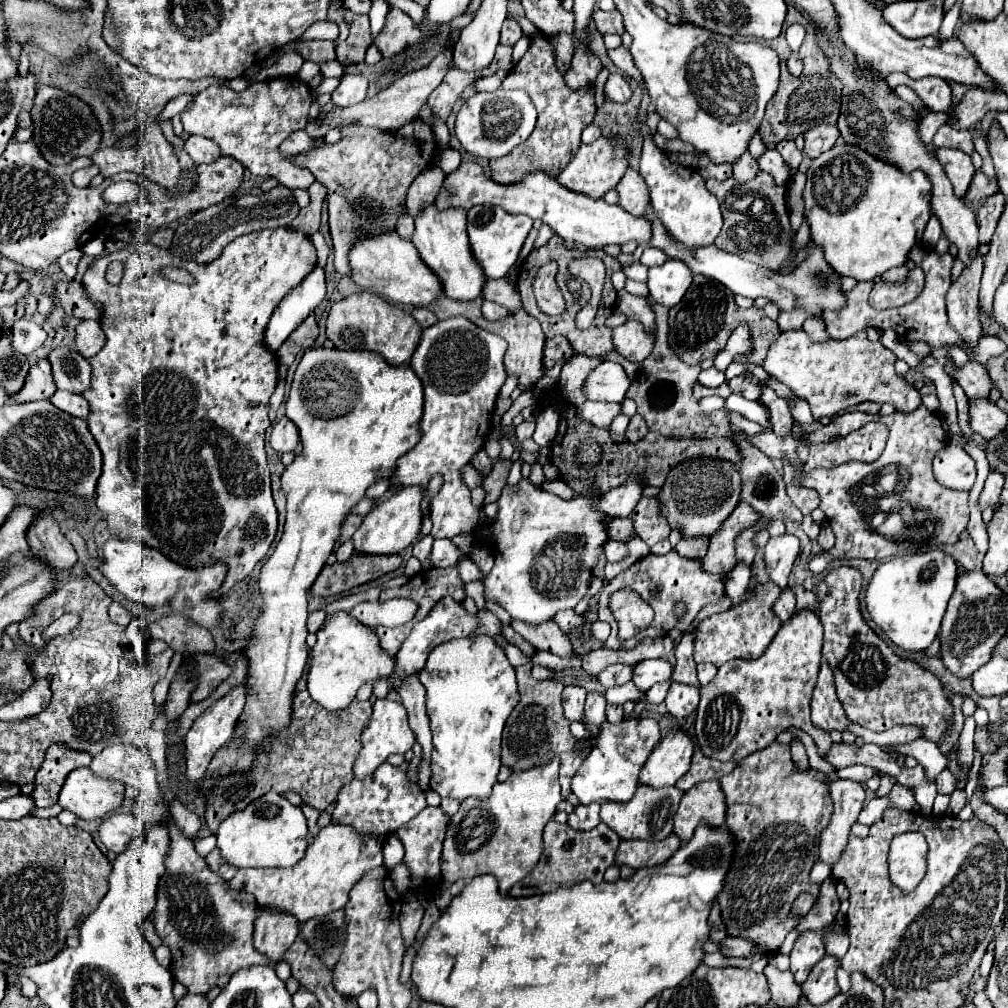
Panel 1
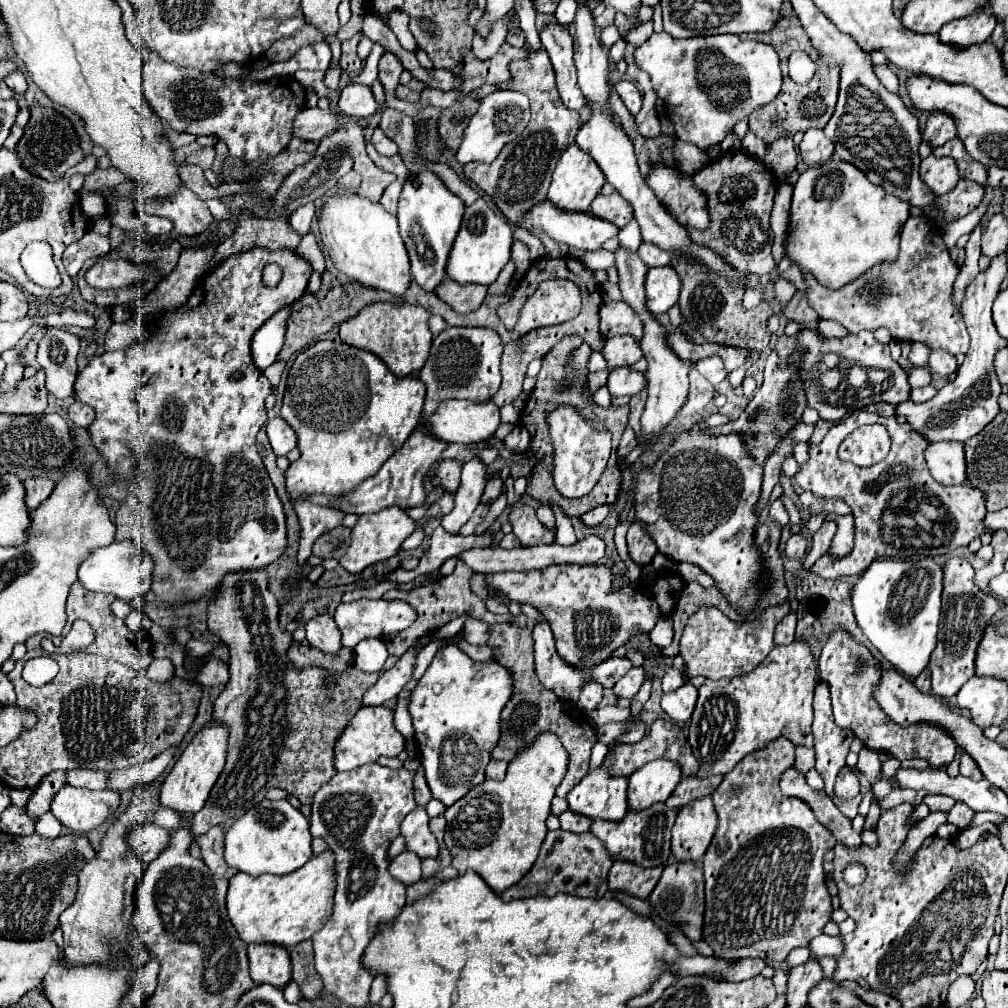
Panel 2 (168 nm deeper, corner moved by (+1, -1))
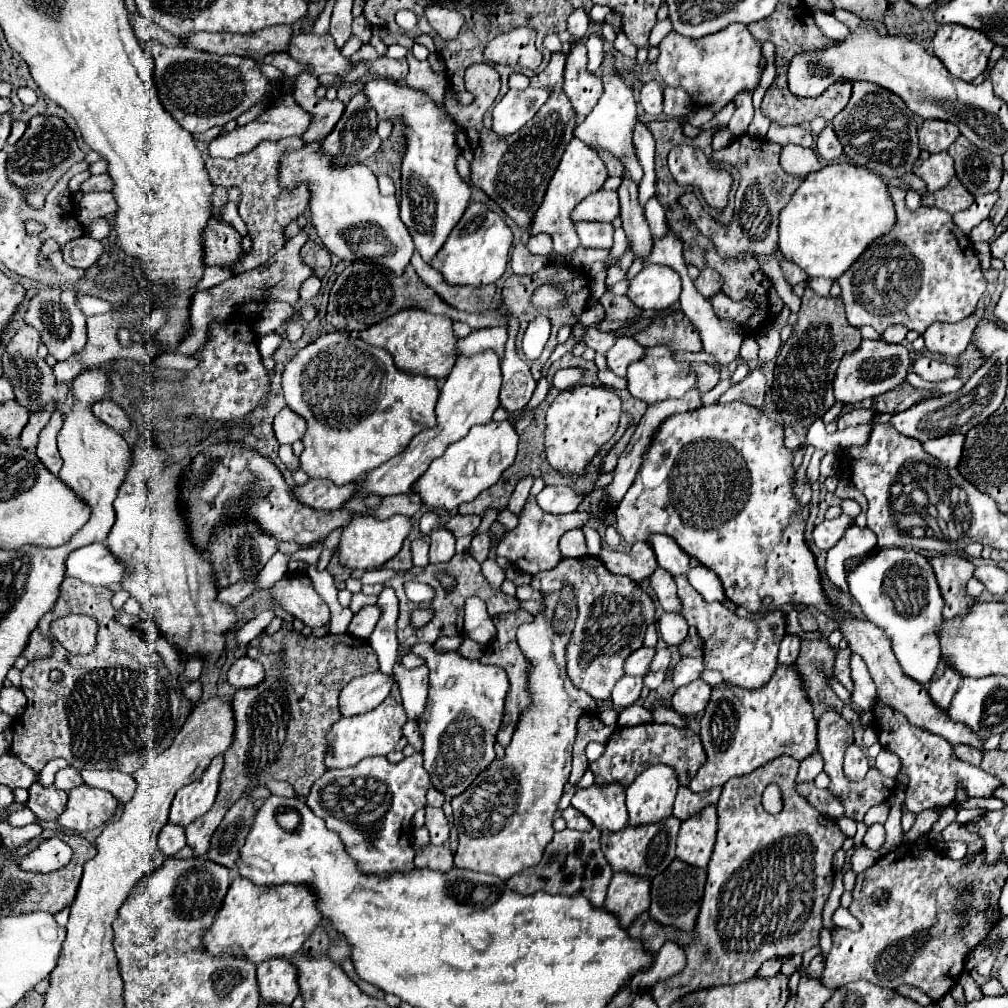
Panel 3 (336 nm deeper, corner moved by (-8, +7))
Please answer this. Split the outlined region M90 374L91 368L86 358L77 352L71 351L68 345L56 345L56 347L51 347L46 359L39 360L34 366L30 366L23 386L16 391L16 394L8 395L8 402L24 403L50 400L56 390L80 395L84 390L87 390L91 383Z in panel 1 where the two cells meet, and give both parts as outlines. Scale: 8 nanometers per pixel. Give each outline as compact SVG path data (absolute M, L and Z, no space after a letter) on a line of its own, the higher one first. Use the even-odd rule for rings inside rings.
M68 345L51 347L47 358L56 390L80 395L91 383L89 361L81 354L71 351Z
M43 359L34 366L30 366L23 386L16 391L16 394L8 395L8 402L24 403L50 400L55 391L56 386L51 375L51 365L47 359Z

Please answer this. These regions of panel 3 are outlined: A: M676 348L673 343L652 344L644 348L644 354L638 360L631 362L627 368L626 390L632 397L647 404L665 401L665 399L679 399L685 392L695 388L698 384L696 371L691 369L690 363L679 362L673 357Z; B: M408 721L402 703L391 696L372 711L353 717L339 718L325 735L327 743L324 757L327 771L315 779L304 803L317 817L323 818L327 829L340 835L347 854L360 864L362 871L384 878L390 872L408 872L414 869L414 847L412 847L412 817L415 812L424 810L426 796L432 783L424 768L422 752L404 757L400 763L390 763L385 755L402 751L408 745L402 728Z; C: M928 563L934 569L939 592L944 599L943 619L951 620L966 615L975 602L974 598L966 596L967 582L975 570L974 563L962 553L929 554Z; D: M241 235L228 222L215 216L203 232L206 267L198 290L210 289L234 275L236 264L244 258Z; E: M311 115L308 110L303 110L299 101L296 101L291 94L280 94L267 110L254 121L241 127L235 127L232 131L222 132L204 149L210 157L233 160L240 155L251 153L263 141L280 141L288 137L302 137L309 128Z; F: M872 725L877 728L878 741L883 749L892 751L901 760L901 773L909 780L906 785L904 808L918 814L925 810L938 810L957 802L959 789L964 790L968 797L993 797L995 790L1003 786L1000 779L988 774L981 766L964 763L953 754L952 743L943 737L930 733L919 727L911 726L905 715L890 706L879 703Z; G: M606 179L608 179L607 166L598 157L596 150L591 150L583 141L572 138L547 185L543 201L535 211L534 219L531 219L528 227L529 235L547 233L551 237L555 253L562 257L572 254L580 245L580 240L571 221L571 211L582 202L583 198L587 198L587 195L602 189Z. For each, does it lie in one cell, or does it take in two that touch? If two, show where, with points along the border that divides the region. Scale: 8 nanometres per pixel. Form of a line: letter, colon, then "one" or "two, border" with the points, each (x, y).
A: one
B: two, border (384, 756), (366, 756), (352, 766), (327, 769)
C: one
D: two, border (206, 266), (217, 265), (230, 268), (233, 271)
E: one
F: one
G: one

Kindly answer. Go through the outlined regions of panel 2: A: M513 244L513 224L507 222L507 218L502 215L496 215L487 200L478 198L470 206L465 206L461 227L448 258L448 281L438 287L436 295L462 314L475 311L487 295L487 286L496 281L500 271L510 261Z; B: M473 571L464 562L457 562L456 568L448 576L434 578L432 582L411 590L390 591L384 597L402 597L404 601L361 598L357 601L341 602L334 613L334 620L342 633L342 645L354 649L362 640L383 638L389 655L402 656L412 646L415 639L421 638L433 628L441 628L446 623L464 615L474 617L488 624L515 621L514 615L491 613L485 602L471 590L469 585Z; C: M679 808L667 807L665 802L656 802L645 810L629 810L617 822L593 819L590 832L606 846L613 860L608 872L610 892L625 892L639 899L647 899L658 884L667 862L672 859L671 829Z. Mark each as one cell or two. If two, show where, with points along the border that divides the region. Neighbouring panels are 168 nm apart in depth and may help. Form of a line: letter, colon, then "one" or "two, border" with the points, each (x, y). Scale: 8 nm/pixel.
A: two, border (448, 281), (452, 279), (461, 283), (473, 282), (486, 286)
B: two, border (403, 601), (417, 613), (417, 616), (405, 629), (393, 633), (384, 639)
C: two, border (613, 861), (622, 859), (624, 861), (636, 862), (644, 867), (664, 866)

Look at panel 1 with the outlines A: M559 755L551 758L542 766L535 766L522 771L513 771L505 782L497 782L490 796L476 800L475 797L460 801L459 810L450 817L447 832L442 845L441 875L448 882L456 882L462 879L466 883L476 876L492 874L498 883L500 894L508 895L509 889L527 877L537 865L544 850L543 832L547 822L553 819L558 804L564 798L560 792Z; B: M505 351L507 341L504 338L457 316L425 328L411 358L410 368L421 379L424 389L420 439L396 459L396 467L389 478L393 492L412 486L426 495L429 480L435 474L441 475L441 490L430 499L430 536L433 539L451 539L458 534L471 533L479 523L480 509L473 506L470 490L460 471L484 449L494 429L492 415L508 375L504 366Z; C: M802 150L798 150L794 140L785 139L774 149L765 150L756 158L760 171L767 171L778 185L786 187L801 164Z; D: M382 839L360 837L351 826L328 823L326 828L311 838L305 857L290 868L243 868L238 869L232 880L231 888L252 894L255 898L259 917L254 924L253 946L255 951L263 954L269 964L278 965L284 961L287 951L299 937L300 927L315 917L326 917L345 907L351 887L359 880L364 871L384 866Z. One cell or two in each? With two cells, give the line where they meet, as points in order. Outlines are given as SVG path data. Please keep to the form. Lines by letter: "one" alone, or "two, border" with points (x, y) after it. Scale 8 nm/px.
A: one
B: one
C: two, border (774, 148), (789, 170), (789, 179)
D: two, border (260, 910), (267, 908), (272, 911), (286, 913), (300, 926)

